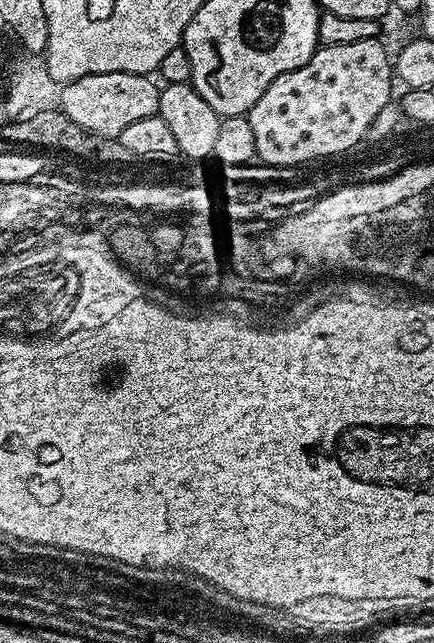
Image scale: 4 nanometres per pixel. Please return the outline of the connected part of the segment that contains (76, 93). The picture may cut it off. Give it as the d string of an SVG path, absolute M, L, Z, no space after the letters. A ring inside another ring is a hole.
M143 72L90 74L86 78L71 80L59 89L58 108L66 114L66 118L70 118L70 122L78 122L78 126L94 134L119 138L126 126L159 113L161 85L152 79L151 75Z

